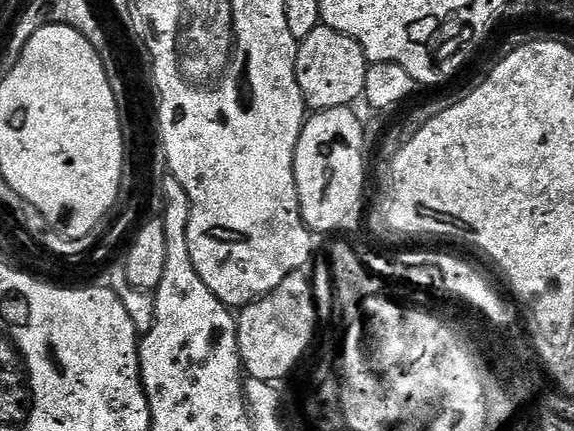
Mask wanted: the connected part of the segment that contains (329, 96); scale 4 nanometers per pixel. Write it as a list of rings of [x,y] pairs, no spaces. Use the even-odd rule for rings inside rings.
[[[320,26],[299,43],[297,53],[297,85],[301,85],[303,100],[312,112],[351,107],[354,99],[363,99],[365,73],[369,64],[361,45],[345,33]]]

